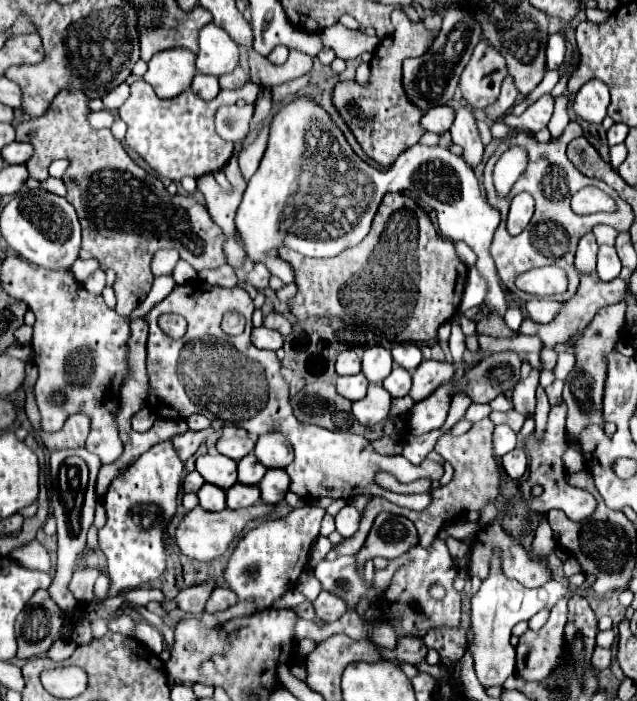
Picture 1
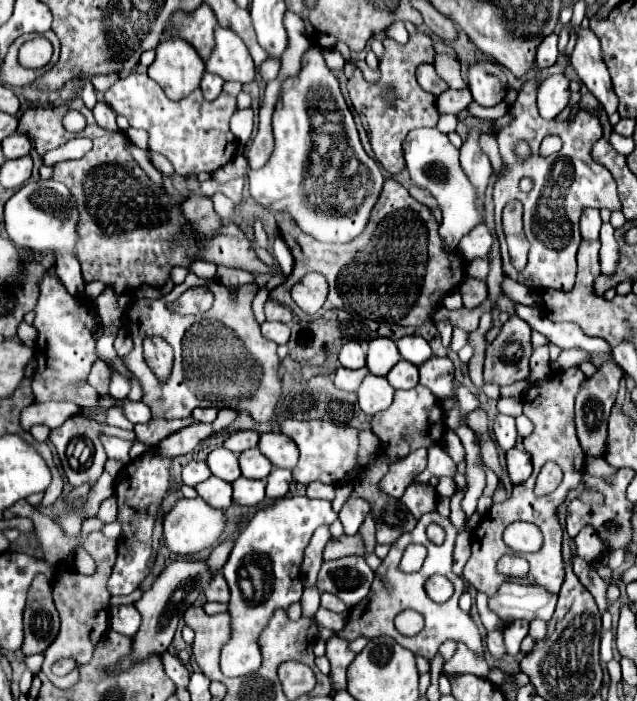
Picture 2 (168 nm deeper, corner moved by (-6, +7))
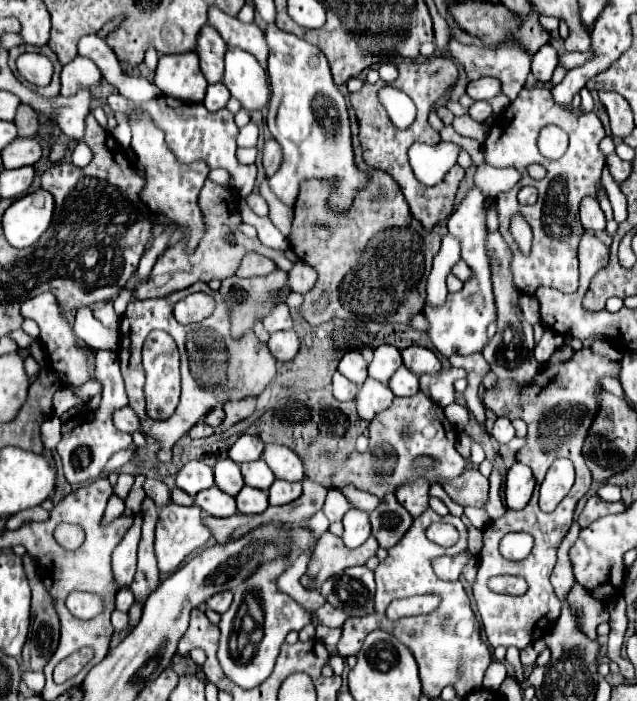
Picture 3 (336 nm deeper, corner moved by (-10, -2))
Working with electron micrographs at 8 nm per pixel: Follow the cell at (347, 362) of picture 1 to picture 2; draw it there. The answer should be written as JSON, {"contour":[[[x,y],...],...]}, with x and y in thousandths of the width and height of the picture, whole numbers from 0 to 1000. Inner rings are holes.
{"contour":[[[546,488],[534,499],[534,519],[540,525],[571,525],[575,505],[562,488]]]}

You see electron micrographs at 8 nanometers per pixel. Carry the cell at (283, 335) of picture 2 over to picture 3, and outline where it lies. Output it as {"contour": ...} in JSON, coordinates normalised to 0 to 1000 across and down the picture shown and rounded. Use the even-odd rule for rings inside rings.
{"contour":[[[462,469],[436,472],[436,475],[424,478],[424,486],[421,486],[421,498],[424,498],[427,509],[443,518],[455,515],[468,504],[468,495],[471,495],[471,486],[468,486],[468,478],[462,475]]]}

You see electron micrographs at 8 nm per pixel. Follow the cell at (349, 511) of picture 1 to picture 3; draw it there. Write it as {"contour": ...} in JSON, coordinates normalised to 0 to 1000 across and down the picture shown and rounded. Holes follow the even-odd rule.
{"contour":[[[553,726],[540,735],[540,760],[537,760],[537,772],[546,783],[559,783],[565,780],[578,766],[581,766],[581,743],[578,743],[578,732],[575,729],[562,729]]]}

